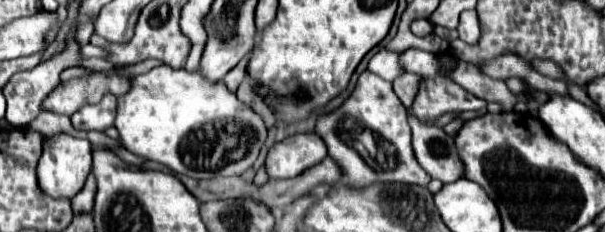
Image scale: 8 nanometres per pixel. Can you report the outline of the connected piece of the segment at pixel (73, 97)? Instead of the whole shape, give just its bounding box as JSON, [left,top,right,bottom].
[41,72,131,116]

